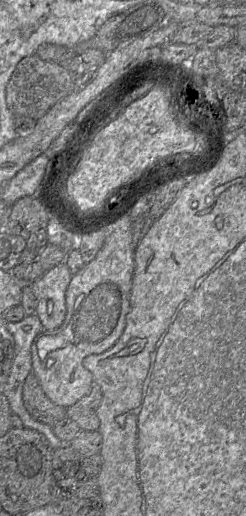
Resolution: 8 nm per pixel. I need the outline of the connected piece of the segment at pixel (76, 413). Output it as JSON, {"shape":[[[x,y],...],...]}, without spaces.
{"shape":[[[94,384],[89,395],[67,408],[67,417],[76,422],[81,431],[98,431],[100,420],[97,410],[101,400],[101,388],[99,385]]]}

